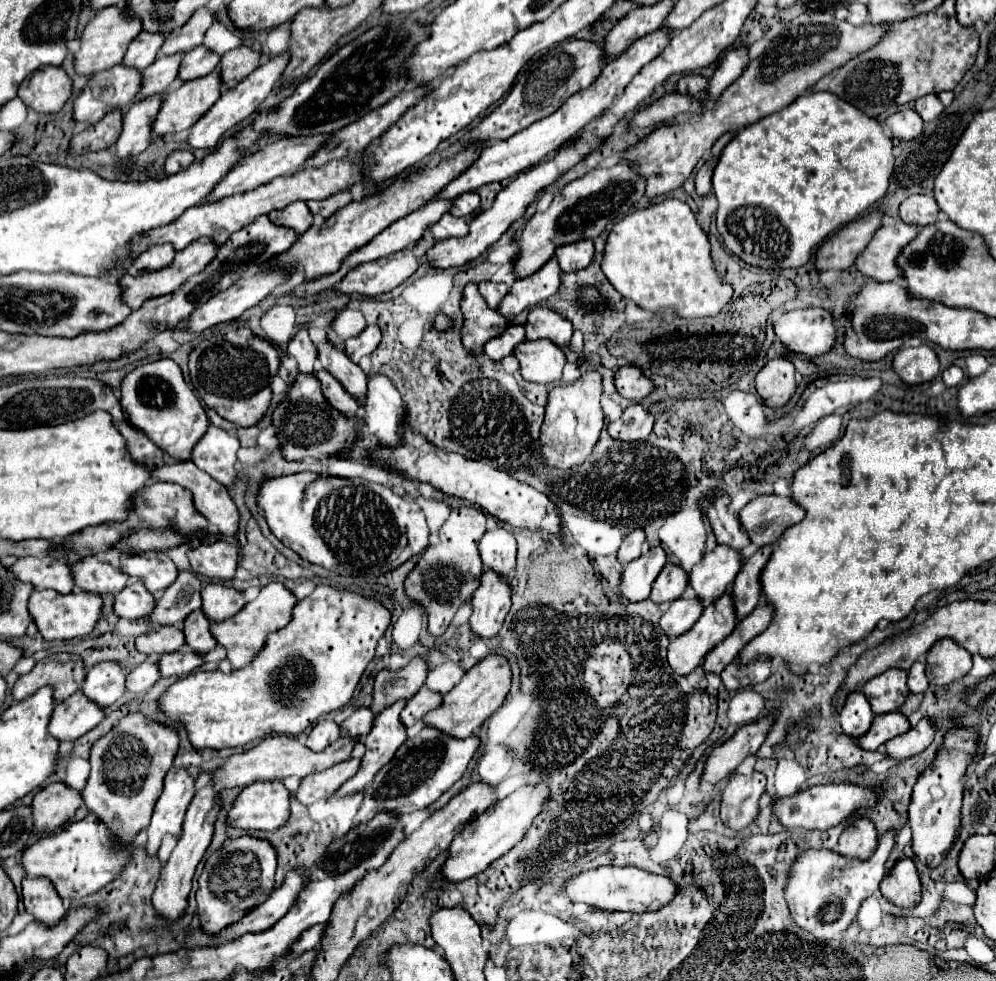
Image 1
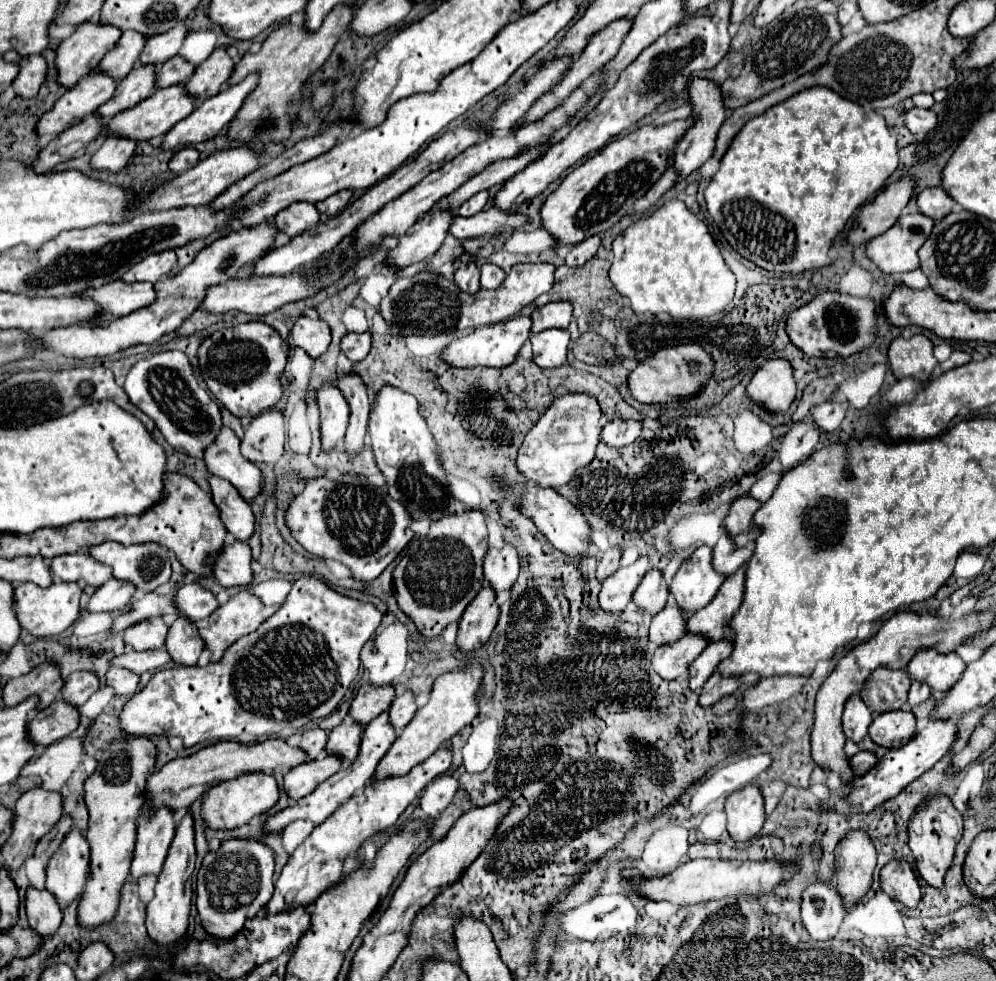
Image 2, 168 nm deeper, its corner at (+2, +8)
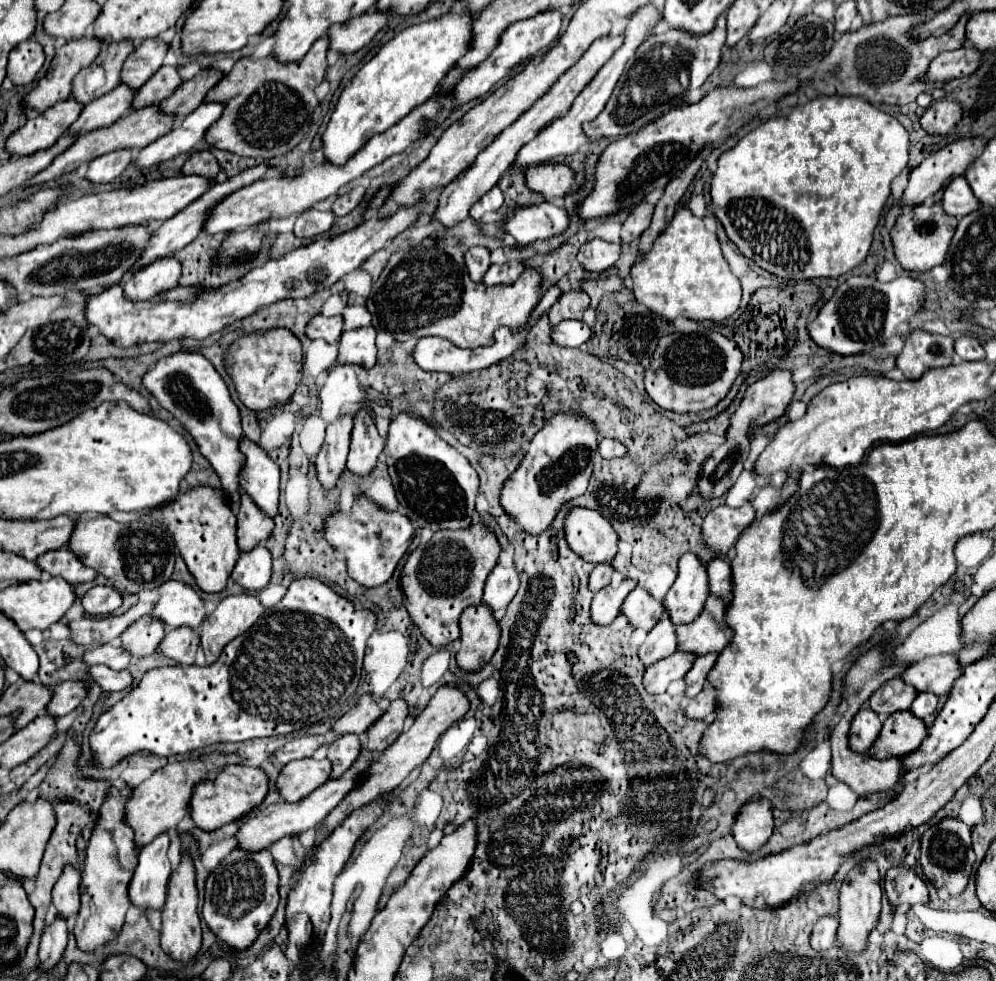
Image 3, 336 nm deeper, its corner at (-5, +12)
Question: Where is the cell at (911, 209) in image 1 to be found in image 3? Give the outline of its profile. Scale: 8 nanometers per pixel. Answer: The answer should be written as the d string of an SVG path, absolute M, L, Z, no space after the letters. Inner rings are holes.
M963 176L949 182L949 186L943 190L943 208L947 214L963 218L967 212L975 212L979 206L979 200L971 192L971 186Z

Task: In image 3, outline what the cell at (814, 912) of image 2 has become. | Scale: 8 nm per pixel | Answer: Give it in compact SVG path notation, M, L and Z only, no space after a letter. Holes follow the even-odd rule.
M823 916L813 928L809 944L811 948L821 952L835 944L835 936L837 936L837 916Z

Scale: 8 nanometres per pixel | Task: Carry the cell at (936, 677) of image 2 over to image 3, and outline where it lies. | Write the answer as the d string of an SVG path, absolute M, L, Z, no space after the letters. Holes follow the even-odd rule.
M939 654L905 668L899 678L913 686L917 692L933 692L935 696L945 696L961 674L963 670L957 662L957 654Z

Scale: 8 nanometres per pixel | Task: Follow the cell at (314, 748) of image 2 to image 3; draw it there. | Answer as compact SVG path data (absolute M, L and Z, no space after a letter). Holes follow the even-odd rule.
M303 736L303 738L295 738L291 742L287 742L285 746L281 746L279 750L273 752L273 758L279 764L287 764L291 760L301 760L301 758L309 758L313 756L313 752L323 746L323 736Z

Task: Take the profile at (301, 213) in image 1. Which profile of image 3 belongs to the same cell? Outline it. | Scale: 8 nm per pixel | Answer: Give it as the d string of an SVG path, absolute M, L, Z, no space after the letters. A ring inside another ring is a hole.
M309 208L307 212L303 212L297 222L295 222L295 236L299 238L315 238L319 234L325 234L331 224L333 224L335 216L333 212L323 212L323 210L315 210L315 208Z

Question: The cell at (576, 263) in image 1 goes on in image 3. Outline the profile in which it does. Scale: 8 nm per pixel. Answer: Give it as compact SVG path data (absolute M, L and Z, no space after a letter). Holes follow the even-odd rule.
M595 238L591 242L585 242L579 248L577 262L587 272L601 274L601 272L607 272L619 260L619 256L621 256L621 244L611 244Z

